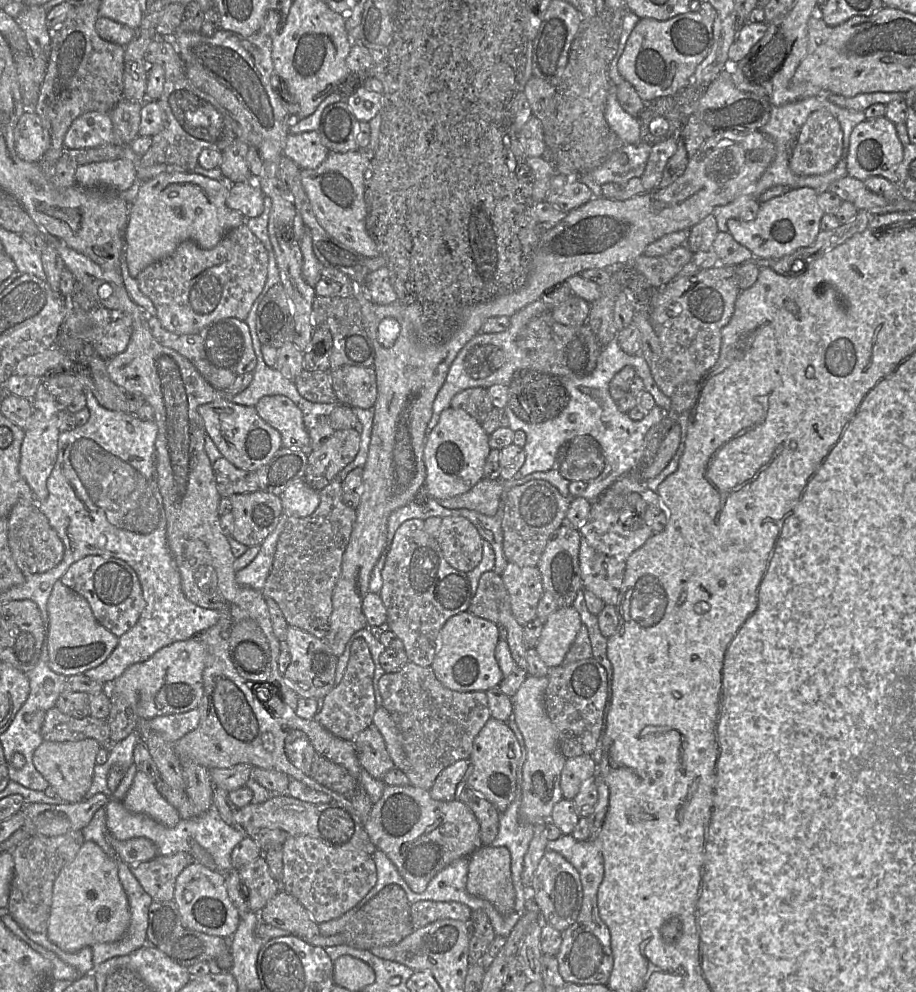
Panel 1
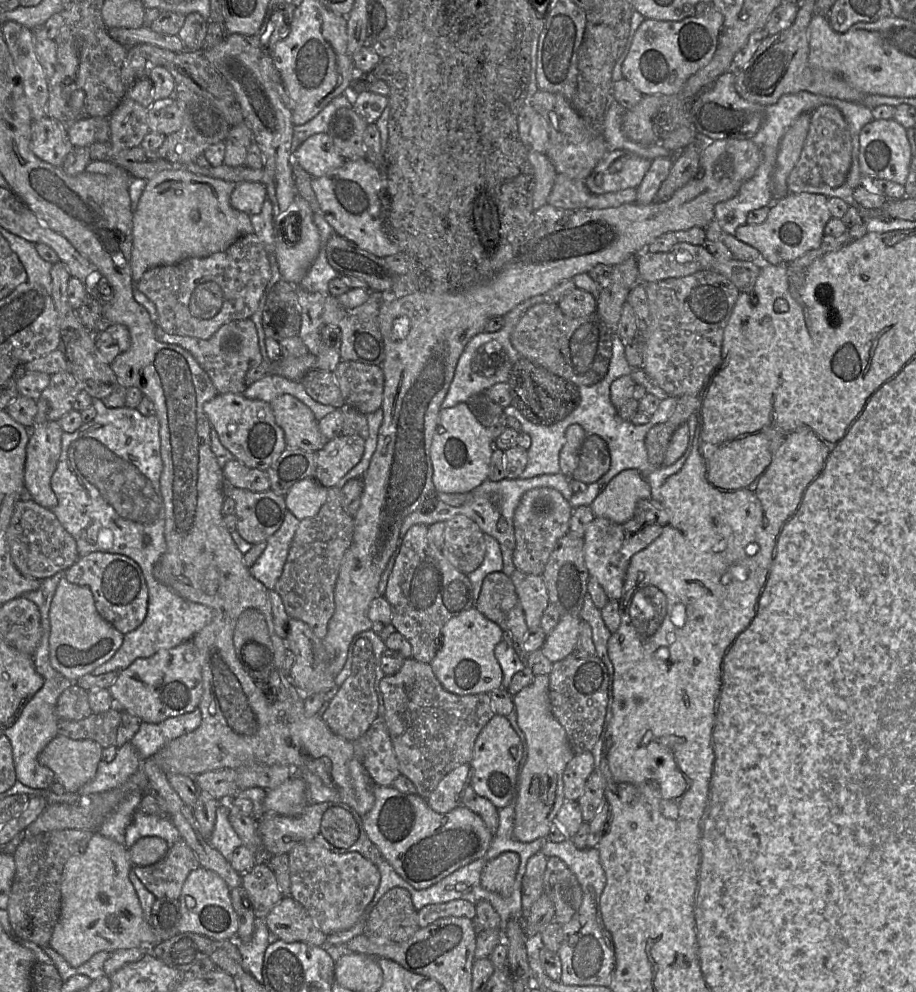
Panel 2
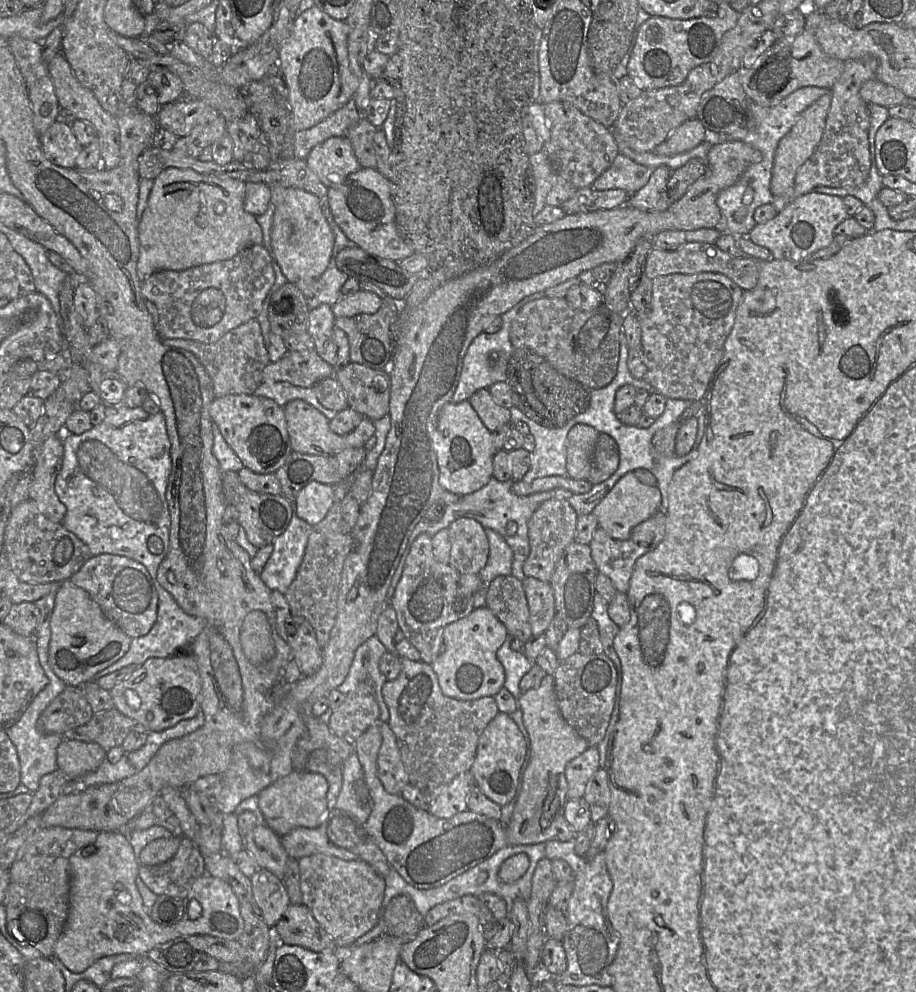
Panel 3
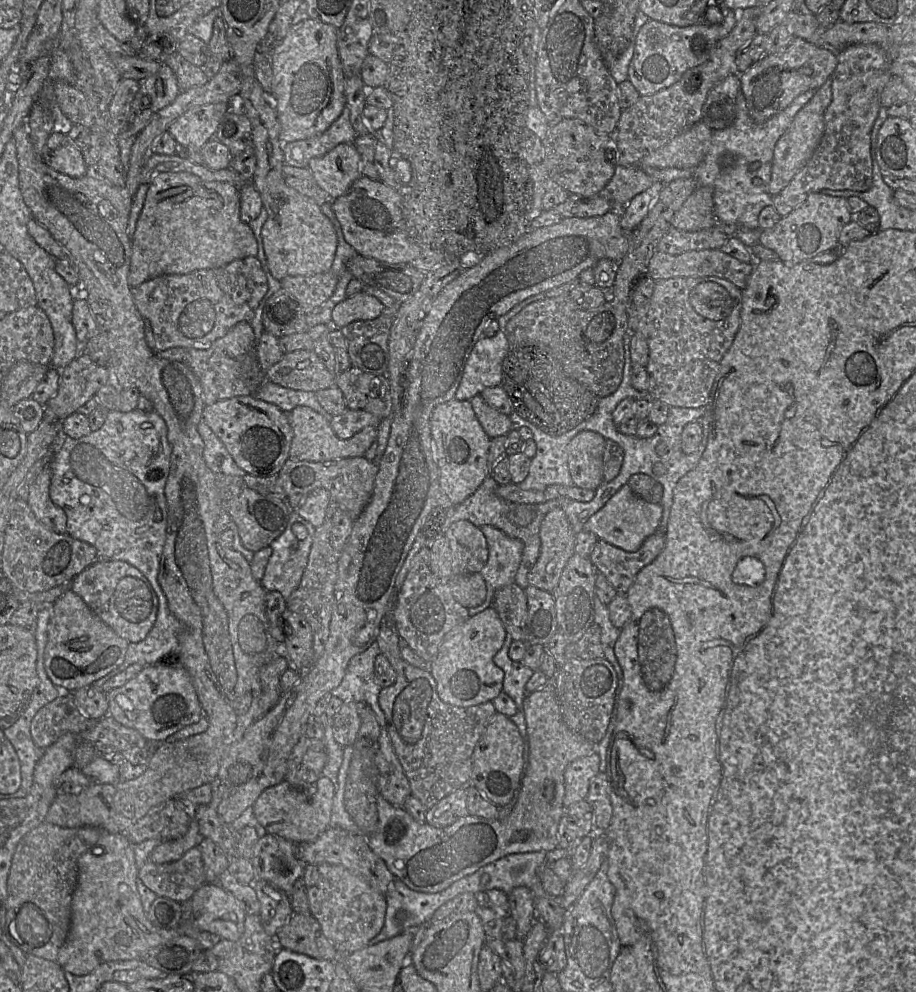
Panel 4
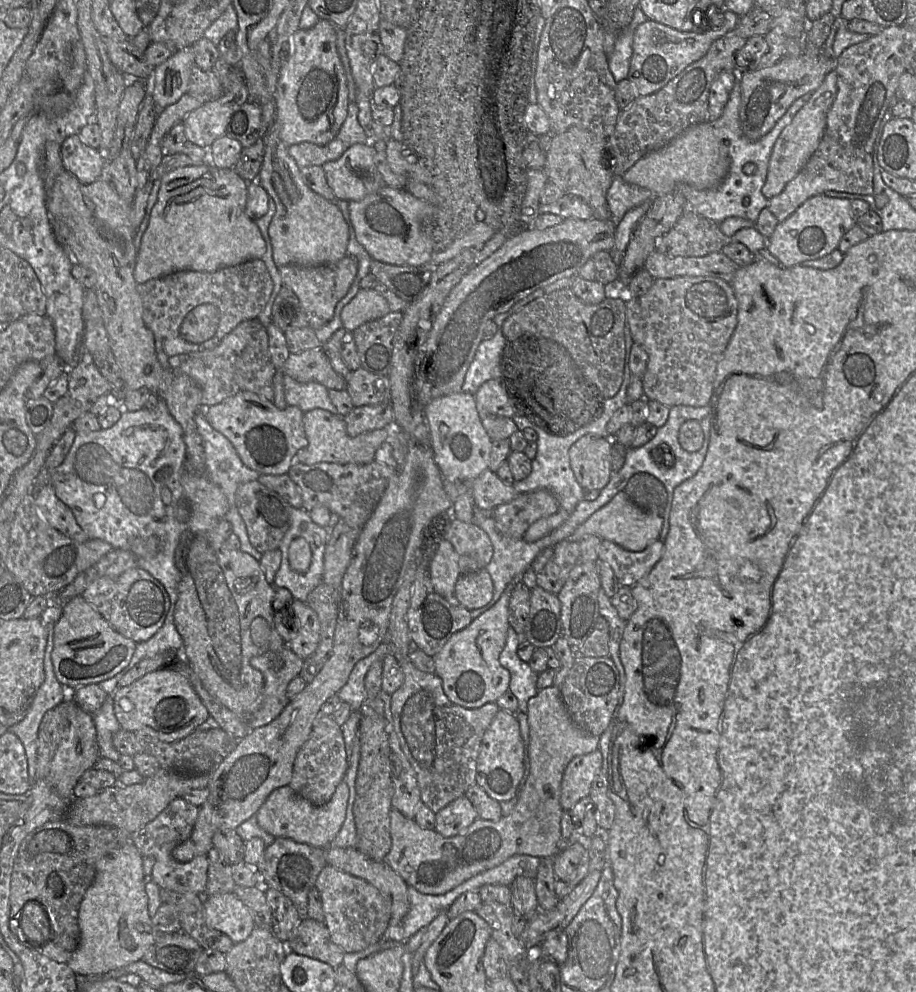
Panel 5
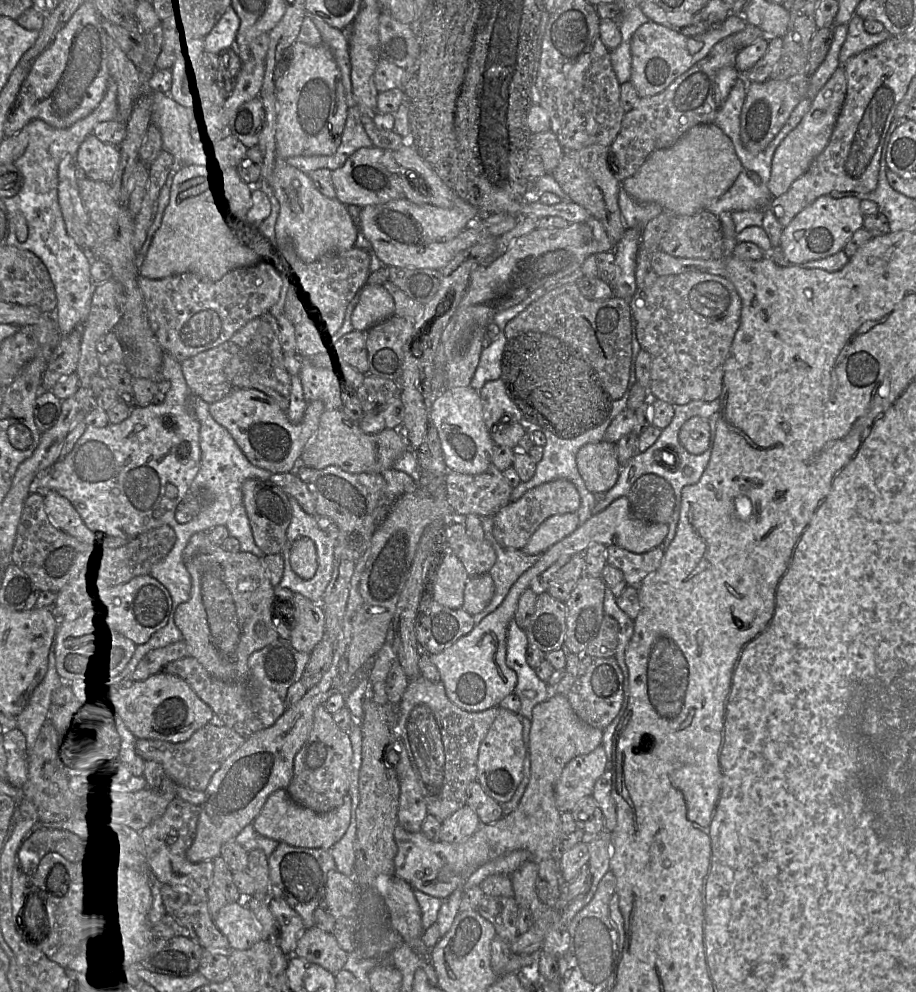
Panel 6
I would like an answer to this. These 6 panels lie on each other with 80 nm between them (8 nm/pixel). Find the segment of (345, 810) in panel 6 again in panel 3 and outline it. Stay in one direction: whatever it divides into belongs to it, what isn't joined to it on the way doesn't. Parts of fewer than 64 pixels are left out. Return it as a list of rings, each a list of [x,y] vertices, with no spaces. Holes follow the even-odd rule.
[[[292,771],[258,794],[259,808],[264,816],[264,822],[279,836],[283,836],[297,827],[317,827],[329,808],[328,787],[327,779],[321,774]]]

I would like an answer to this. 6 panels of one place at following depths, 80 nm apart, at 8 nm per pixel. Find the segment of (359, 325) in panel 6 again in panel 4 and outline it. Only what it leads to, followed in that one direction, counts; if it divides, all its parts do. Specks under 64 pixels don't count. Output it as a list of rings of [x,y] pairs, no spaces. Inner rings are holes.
[[[361,292],[338,303],[332,310],[332,320],[338,329],[342,329],[354,321],[373,320],[384,308],[377,298]]]

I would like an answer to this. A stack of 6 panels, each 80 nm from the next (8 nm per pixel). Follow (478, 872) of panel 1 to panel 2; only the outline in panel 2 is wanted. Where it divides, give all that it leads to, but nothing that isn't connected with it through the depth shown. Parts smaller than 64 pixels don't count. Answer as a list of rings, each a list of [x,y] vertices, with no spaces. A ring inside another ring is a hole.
[[[504,851],[489,860],[480,874],[480,883],[488,891],[502,897],[511,894],[520,857],[515,851]]]

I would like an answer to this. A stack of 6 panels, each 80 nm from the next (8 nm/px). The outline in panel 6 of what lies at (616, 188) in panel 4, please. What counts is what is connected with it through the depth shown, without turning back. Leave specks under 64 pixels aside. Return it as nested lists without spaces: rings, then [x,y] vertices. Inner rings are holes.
[[[621,185],[618,193],[618,205],[624,228],[636,228],[640,231],[651,219],[664,211],[664,208],[658,203],[635,201],[621,188]]]

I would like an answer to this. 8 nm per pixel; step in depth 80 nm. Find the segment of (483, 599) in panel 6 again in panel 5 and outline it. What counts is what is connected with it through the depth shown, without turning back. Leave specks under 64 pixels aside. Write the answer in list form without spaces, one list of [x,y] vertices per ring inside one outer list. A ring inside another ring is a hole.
[[[485,570],[461,574],[455,584],[454,595],[469,611],[488,604],[493,596],[493,582]]]

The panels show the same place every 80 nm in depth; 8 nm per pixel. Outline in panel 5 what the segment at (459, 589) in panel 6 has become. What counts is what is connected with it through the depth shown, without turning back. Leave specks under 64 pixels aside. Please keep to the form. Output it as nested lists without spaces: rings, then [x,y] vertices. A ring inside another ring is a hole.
[[[443,539],[429,566],[434,591],[444,597],[454,595],[455,584],[460,575],[457,554],[452,544]]]

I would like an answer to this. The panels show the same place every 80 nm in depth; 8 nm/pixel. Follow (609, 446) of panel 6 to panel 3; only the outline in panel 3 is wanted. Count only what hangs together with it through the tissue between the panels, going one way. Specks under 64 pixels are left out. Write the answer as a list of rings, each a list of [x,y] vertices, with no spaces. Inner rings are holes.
[[[577,424],[569,430],[566,439],[566,469],[570,478],[588,479],[599,434],[596,429],[585,424]]]

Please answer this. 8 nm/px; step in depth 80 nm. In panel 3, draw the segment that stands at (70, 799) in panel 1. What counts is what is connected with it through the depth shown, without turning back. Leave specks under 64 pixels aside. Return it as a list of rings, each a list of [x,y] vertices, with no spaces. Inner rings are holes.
[[[63,739],[57,747],[57,770],[63,772],[70,781],[77,781],[96,770],[106,758],[106,751],[98,744],[72,739]]]

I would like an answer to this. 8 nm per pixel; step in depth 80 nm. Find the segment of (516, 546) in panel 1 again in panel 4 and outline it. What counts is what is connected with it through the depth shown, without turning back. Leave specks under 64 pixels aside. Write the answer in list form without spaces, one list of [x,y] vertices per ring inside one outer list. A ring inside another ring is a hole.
[[[562,505],[543,516],[539,538],[539,557],[530,567],[528,578],[538,587],[553,592],[576,546],[576,531],[568,521]]]

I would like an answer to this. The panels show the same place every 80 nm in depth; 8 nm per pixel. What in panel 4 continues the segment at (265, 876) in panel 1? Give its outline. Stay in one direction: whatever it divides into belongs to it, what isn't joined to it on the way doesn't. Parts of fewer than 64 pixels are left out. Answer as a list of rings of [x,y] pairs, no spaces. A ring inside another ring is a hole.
[[[263,879],[256,881],[254,886],[261,903],[261,920],[266,931],[276,938],[276,934],[294,914],[290,895]]]

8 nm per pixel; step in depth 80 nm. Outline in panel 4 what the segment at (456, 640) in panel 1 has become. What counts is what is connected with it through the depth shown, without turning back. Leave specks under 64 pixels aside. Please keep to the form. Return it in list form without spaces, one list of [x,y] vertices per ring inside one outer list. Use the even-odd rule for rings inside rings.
[[[493,607],[470,616],[445,634],[438,654],[430,663],[439,697],[457,706],[474,706],[493,701],[503,691],[504,671],[494,661],[506,639],[505,627]]]

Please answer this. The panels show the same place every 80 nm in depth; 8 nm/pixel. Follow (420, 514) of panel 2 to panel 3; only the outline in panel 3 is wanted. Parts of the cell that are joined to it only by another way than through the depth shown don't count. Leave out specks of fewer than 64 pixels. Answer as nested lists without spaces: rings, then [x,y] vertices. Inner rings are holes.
[[[492,477],[488,481],[488,483],[479,490],[471,494],[462,496],[456,503],[445,505],[443,514],[437,521],[428,521],[422,519],[416,525],[410,535],[409,544],[400,560],[396,572],[394,573],[394,577],[392,578],[391,585],[388,589],[387,602],[391,603],[391,598],[403,573],[406,556],[409,552],[409,547],[413,543],[413,541],[422,533],[427,533],[429,536],[432,537],[439,530],[448,528],[451,522],[460,517],[472,518],[478,521],[484,528],[493,529],[505,539],[513,552],[511,576],[520,580],[521,572],[523,572],[523,563],[530,553],[528,522],[532,514],[544,501],[551,498],[563,498],[567,500],[573,495],[573,493],[568,490],[559,488],[550,491],[535,493],[528,496],[519,496],[512,491],[511,486],[512,481],[498,481],[497,479]]]

